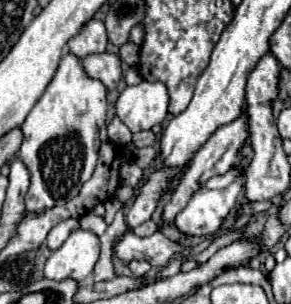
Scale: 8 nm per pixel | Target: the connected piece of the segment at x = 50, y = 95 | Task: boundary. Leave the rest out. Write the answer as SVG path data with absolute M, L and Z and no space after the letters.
M66 52L60 68L50 80L46 92L40 96L28 118L20 126L22 146L20 160L30 172L30 190L26 196L26 210L42 212L46 208L68 202L78 194L80 186L92 176L100 148L100 126L106 122L106 86L88 78L82 60Z

